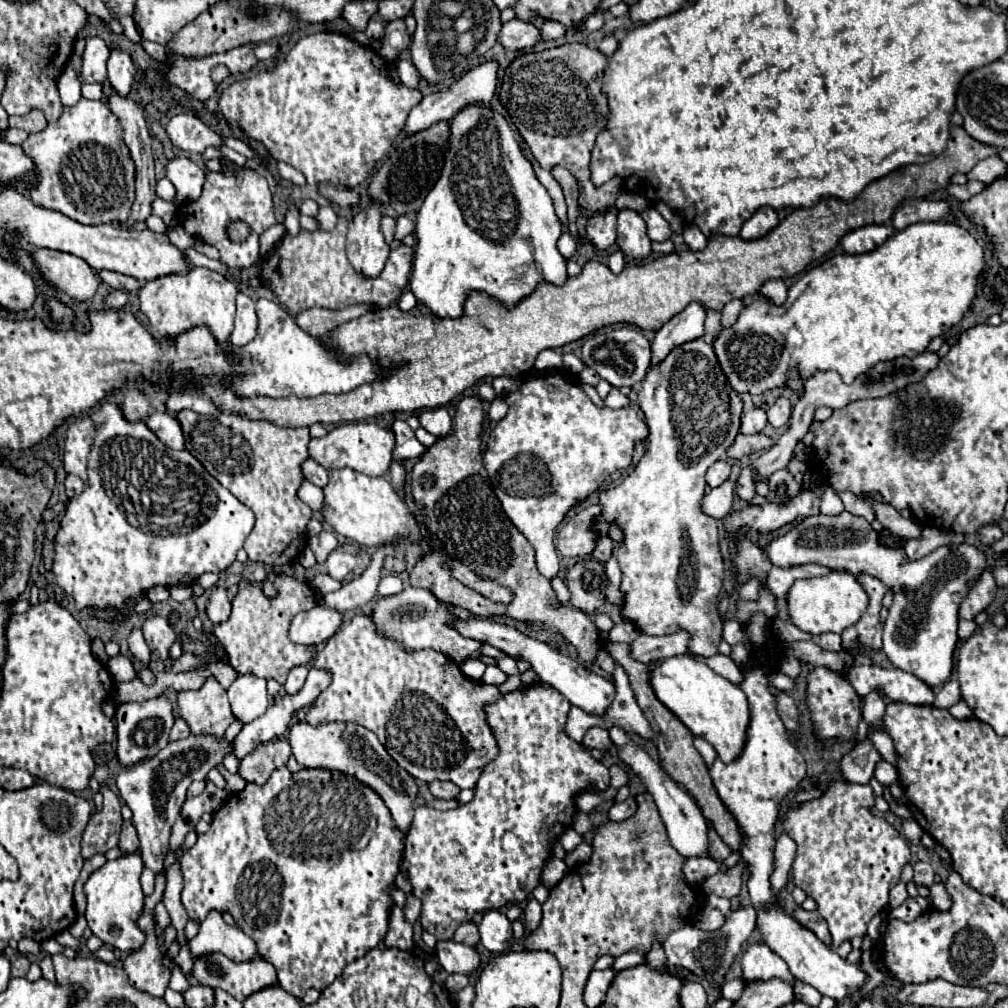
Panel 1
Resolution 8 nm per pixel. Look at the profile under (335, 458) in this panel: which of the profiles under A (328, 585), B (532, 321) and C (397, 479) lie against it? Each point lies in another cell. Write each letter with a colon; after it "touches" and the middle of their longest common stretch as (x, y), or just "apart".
A: apart
B: touches (355, 421)
C: touches (389, 466)

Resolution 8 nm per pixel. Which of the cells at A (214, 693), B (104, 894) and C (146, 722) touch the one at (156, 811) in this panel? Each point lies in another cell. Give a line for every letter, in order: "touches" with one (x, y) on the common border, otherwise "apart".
A: touches (206, 735)
B: touches (141, 858)
C: touches (146, 758)

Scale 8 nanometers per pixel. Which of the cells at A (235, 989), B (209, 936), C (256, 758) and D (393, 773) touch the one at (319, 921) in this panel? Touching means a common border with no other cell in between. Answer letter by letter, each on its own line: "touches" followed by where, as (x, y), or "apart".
A: touches (271, 964)
B: touches (249, 937)
C: touches (267, 777)
D: touches (365, 784)

